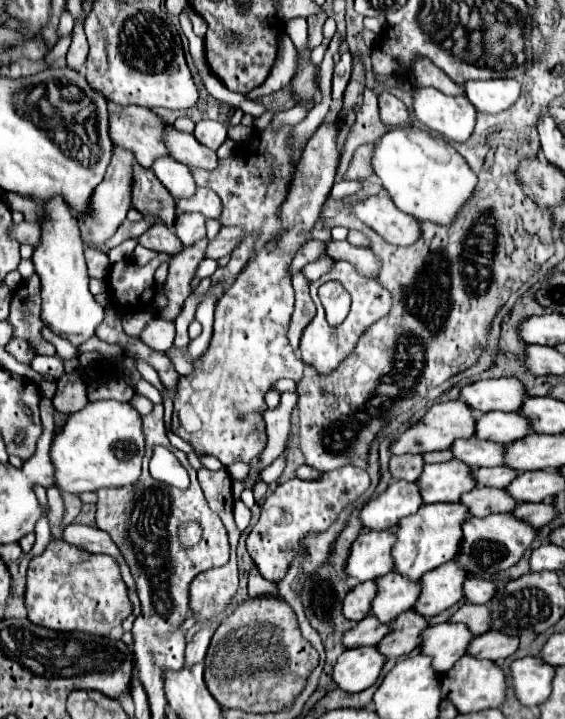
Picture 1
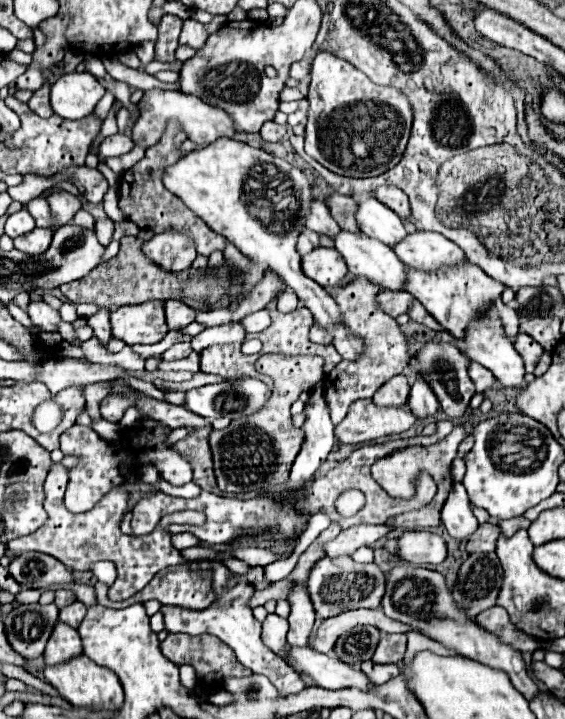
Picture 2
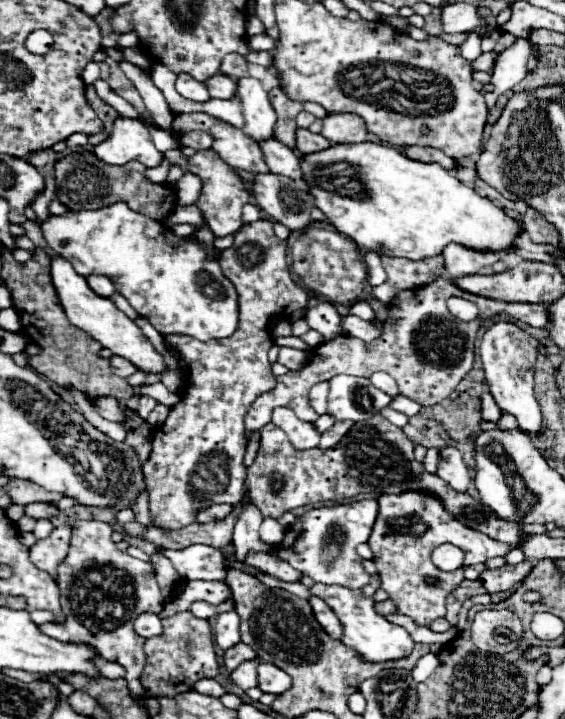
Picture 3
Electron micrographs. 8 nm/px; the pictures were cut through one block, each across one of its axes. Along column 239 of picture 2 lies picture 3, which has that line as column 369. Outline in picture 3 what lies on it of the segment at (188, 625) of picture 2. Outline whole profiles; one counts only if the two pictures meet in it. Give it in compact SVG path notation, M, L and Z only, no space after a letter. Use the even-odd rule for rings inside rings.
M372 576L370 584L366 588L360 588L360 590L350 590L344 586L324 586L324 584L316 582L310 588L310 594L326 600L326 604L330 604L330 608L334 608L334 614L342 620L342 624L344 624L342 626L344 634L340 638L342 644L354 648L356 652L360 652L370 662L404 658L414 648L414 640L410 638L410 634L402 626L390 624L384 616L374 612L374 602L370 596L374 596L374 592L378 588L380 588L380 576Z

